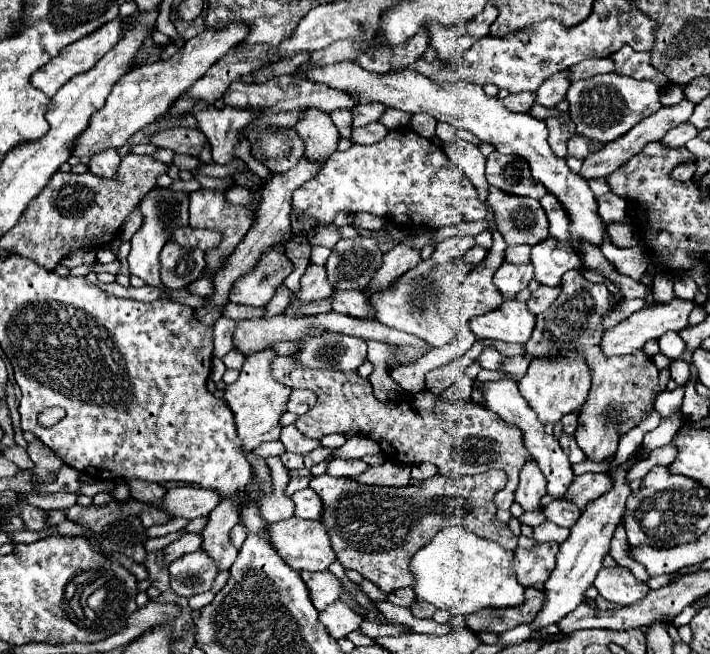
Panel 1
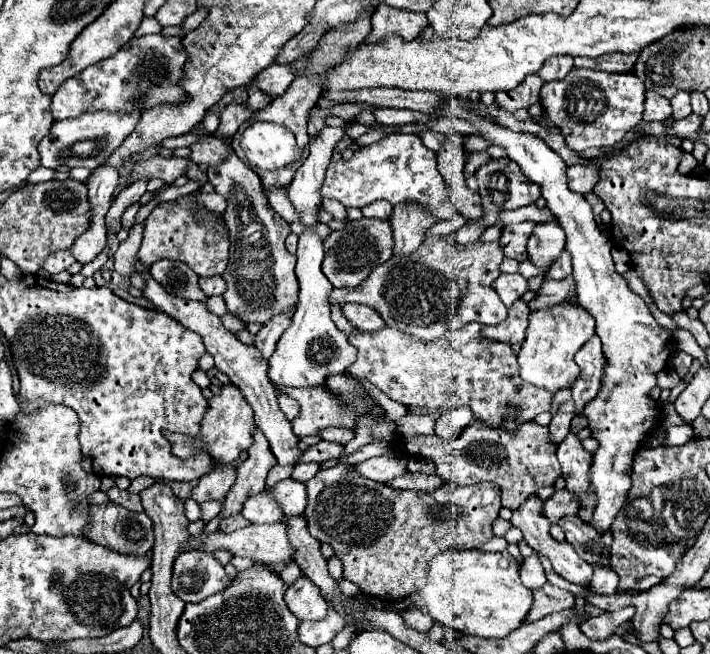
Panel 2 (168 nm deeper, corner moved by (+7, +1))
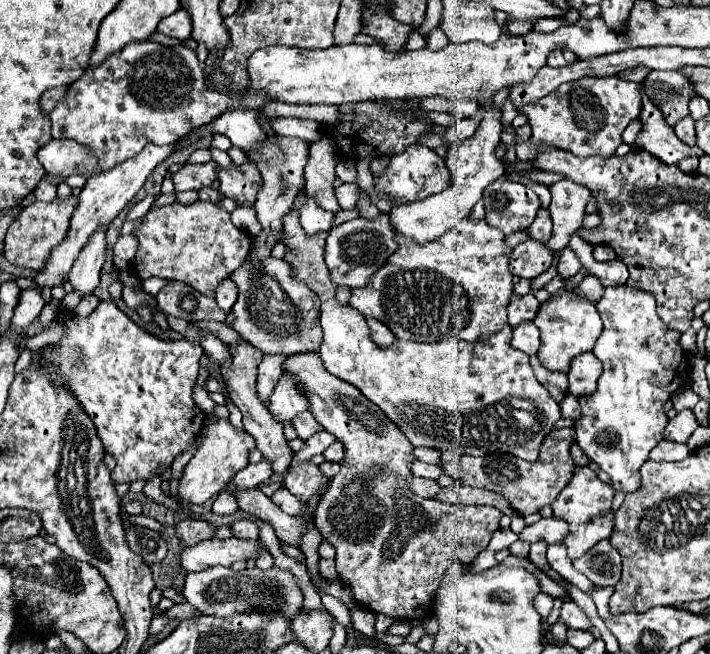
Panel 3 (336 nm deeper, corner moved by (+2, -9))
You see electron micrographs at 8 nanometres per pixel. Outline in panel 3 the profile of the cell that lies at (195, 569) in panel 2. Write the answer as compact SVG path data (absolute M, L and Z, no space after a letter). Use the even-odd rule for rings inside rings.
M212 566L208 570L190 572L186 574L186 586L182 594L186 602L190 602L202 614L222 616L222 618L228 618L236 612L244 612L252 608L268 608L268 610L280 610L286 618L292 620L302 608L302 592L296 586L292 574L276 566L268 570L258 570L254 566L248 566L240 572L234 572L232 568L224 568L224 566ZM220 582L224 584L222 588L220 588Z

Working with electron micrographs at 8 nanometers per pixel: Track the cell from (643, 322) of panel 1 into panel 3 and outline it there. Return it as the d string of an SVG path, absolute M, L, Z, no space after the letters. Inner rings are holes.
M592 352L576 356L572 360L572 370L568 372L570 394L574 394L576 398L594 394L600 374L602 374L602 362Z

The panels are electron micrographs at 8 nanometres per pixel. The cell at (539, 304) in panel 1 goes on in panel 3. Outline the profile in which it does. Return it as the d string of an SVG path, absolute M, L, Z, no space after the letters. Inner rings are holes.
M592 274L584 276L584 278L580 280L580 284L576 286L576 296L586 298L586 300L590 300L590 302L598 302L598 300L602 298L602 292L604 292L604 286L602 286L600 280L598 280L596 276L592 276Z

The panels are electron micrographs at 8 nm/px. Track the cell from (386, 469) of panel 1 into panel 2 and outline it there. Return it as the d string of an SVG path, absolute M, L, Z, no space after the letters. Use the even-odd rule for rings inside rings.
M407 472L407 476L399 476L389 482L389 486L393 486L393 488L401 488L401 490L411 488L411 490L421 490L421 492L433 492L435 488L439 488L443 484L445 484L445 480L439 480L437 474L427 476L427 474L411 474L411 472Z

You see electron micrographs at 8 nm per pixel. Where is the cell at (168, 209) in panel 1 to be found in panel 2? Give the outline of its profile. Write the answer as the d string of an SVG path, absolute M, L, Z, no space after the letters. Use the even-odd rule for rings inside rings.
M137 262L135 272L143 274L145 280L147 280L147 286L145 286L145 290L143 290L145 298L151 300L151 302L153 302L159 310L163 310L165 314L169 314L169 316L173 316L175 320L179 320L179 324L183 324L185 328L197 332L197 334L203 338L205 350L213 356L215 368L217 368L219 372L227 374L229 380L231 380L231 384L235 384L235 386L243 392L245 400L251 404L251 408L253 408L253 412L255 412L255 424L263 430L265 438L267 438L269 444L271 444L271 450L273 450L273 454L275 454L277 464L281 464L281 466L295 466L297 460L299 460L299 456L303 454L303 452L297 448L299 438L293 434L291 422L283 416L283 412L281 412L281 408L279 408L279 404L277 404L277 390L273 388L273 384L271 384L269 378L267 378L267 368L269 368L269 364L267 364L265 360L261 360L259 350L257 350L255 346L245 346L243 342L239 342L239 340L235 338L235 334L231 334L231 332L221 324L221 318L215 316L213 312L209 312L203 302L183 300L183 298L175 298L175 296L167 294L165 288L151 278L149 268L145 268L141 262Z

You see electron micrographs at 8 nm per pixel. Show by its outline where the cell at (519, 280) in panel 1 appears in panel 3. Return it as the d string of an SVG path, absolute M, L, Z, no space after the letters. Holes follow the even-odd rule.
M512 294L510 304L508 304L508 322L510 322L510 326L516 326L524 320L532 320L536 316L538 306L540 306L540 302L536 300L534 294L526 294L526 296Z

